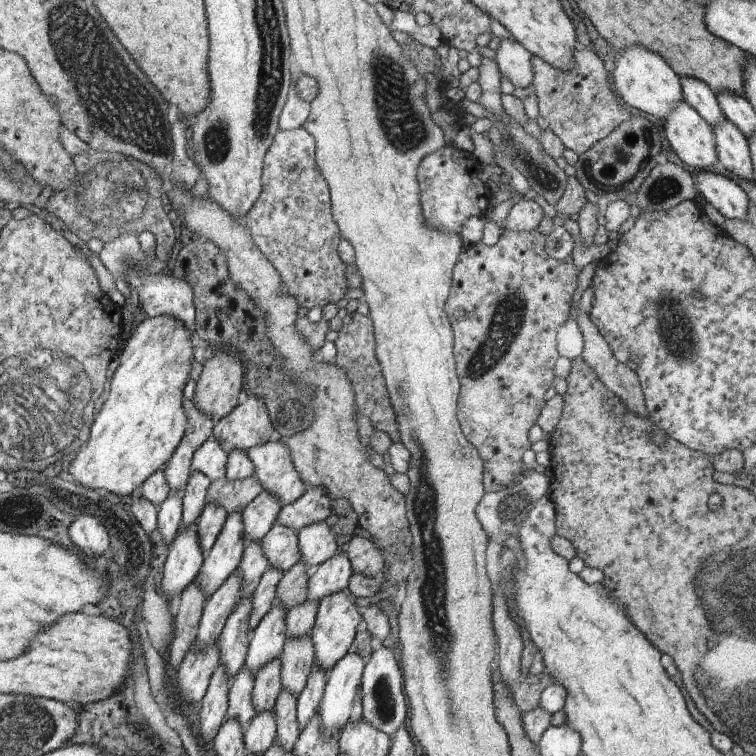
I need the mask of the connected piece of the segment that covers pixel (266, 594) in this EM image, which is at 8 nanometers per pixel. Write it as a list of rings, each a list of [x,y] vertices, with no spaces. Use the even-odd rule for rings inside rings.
[[[270,566],[270,569],[266,570],[262,578],[260,578],[260,582],[253,592],[252,597],[252,614],[250,614],[251,632],[258,626],[262,617],[276,602],[276,590],[278,590],[278,583],[282,575],[282,570]]]

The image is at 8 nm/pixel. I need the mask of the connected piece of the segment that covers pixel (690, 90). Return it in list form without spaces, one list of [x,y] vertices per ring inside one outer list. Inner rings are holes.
[[[680,76],[684,100],[695,108],[704,120],[713,127],[720,124],[725,116],[716,100],[715,92],[706,82],[694,76]]]

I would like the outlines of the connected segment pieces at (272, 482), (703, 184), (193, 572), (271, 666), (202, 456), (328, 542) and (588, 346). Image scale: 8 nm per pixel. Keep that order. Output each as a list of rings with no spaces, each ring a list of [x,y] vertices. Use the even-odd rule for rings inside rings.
[[[280,436],[247,451],[263,490],[272,492],[280,504],[292,504],[306,492],[302,477],[291,460],[288,446]]]
[[[700,170],[696,186],[698,194],[724,218],[746,220],[746,214],[749,212],[748,196],[734,180],[724,176],[722,170]]]
[[[196,526],[181,527],[170,544],[166,566],[162,572],[162,590],[168,600],[169,596],[182,594],[186,586],[197,578],[203,559],[204,553],[200,548]]]
[[[278,656],[272,662],[264,664],[255,674],[251,700],[257,714],[270,712],[275,708],[276,700],[282,688],[281,668],[281,656]]]
[[[216,438],[215,440],[207,440],[194,454],[192,471],[206,474],[211,482],[222,480],[225,477],[228,457],[229,454]]]
[[[325,521],[304,526],[297,536],[301,558],[308,568],[317,568],[337,552],[337,537]]]
[[[582,311],[578,312],[577,324],[583,336],[583,354],[581,356],[584,360],[596,370],[596,373],[599,374],[599,378],[604,382],[607,388],[611,389],[611,392],[615,393],[616,396],[628,406],[628,409],[631,409],[634,414],[640,417],[649,418],[644,392],[640,386],[636,372],[630,370],[628,366],[616,360],[606,339],[602,336],[600,330],[596,328],[596,324],[594,324],[594,321],[588,314]]]

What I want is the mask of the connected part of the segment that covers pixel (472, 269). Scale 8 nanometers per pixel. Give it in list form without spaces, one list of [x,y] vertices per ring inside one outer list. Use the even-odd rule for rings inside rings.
[[[538,230],[532,232],[512,232],[503,231],[498,242],[493,246],[484,243],[477,243],[466,246],[462,250],[459,257],[459,263],[455,268],[455,280],[452,282],[453,294],[448,296],[447,313],[452,314],[452,324],[456,325],[456,352],[460,352],[459,356],[459,376],[464,376],[464,392],[460,392],[460,424],[464,424],[464,432],[468,432],[468,440],[472,440],[472,446],[480,448],[480,452],[484,452],[484,472],[488,480],[484,480],[488,492],[501,491],[510,487],[513,479],[518,477],[522,470],[522,454],[526,452],[526,448],[530,448],[530,440],[528,440],[528,432],[530,428],[539,422],[540,410],[547,404],[546,392],[548,388],[553,386],[554,380],[554,362],[558,358],[556,352],[556,335],[558,329],[568,320],[568,310],[570,310],[570,302],[572,302],[572,294],[576,288],[576,276],[578,276],[578,268],[573,263],[560,261],[548,256],[544,252],[544,236]]]

